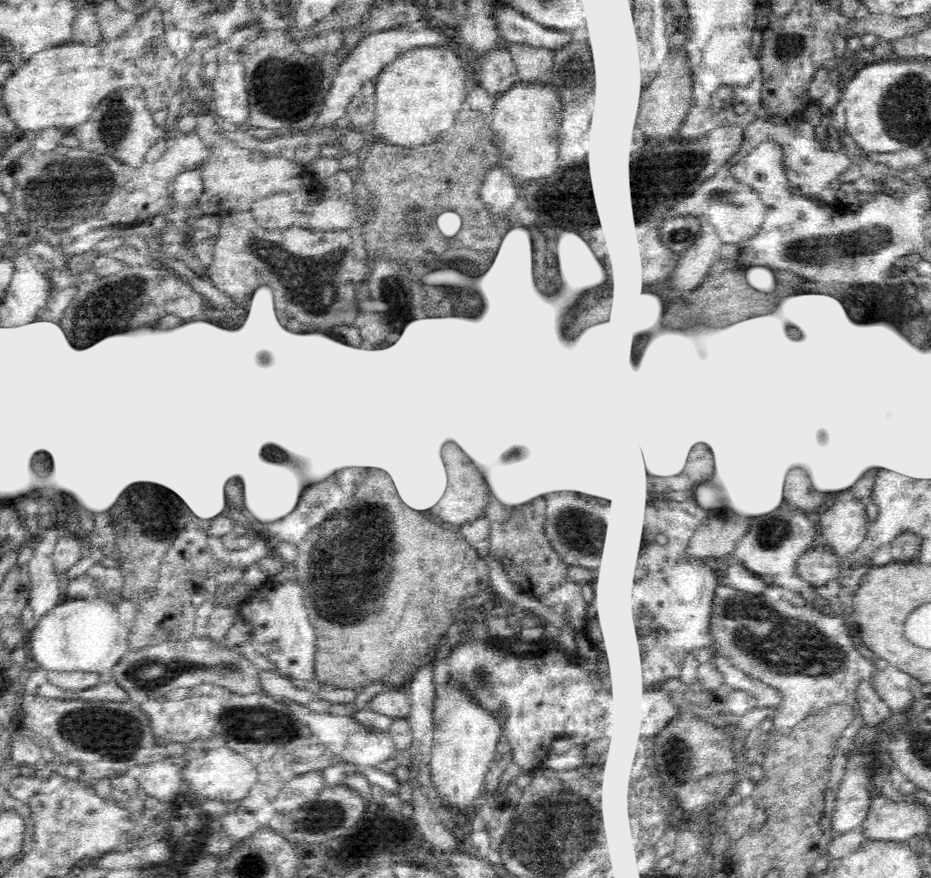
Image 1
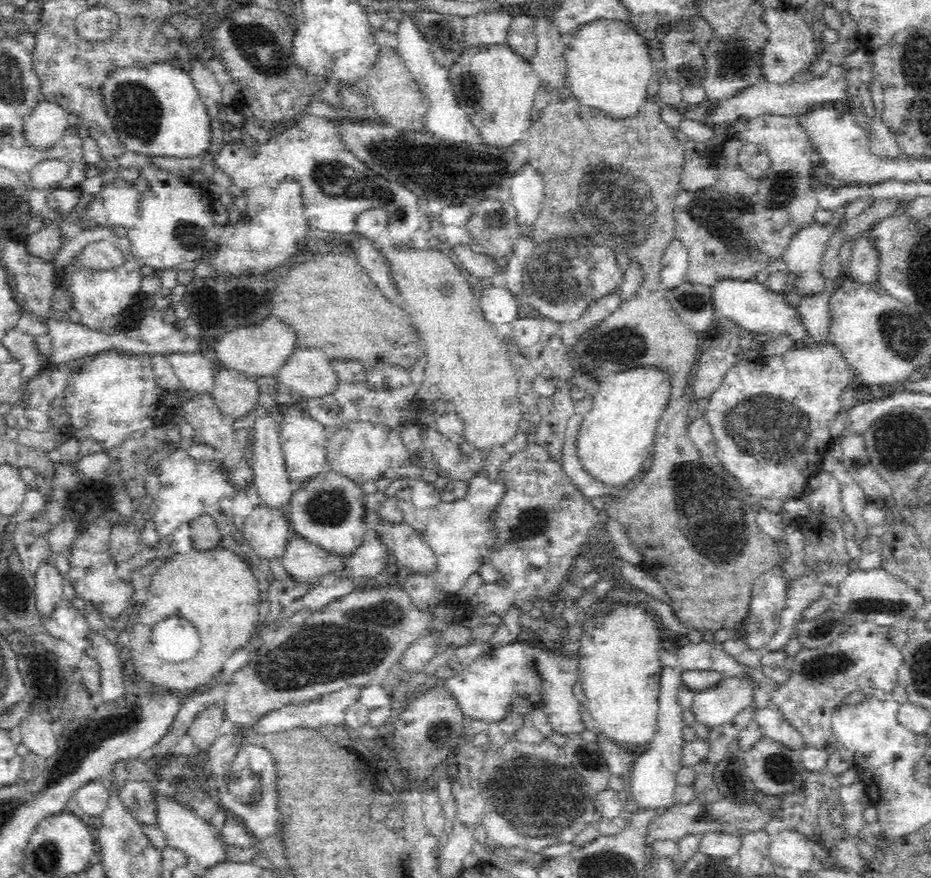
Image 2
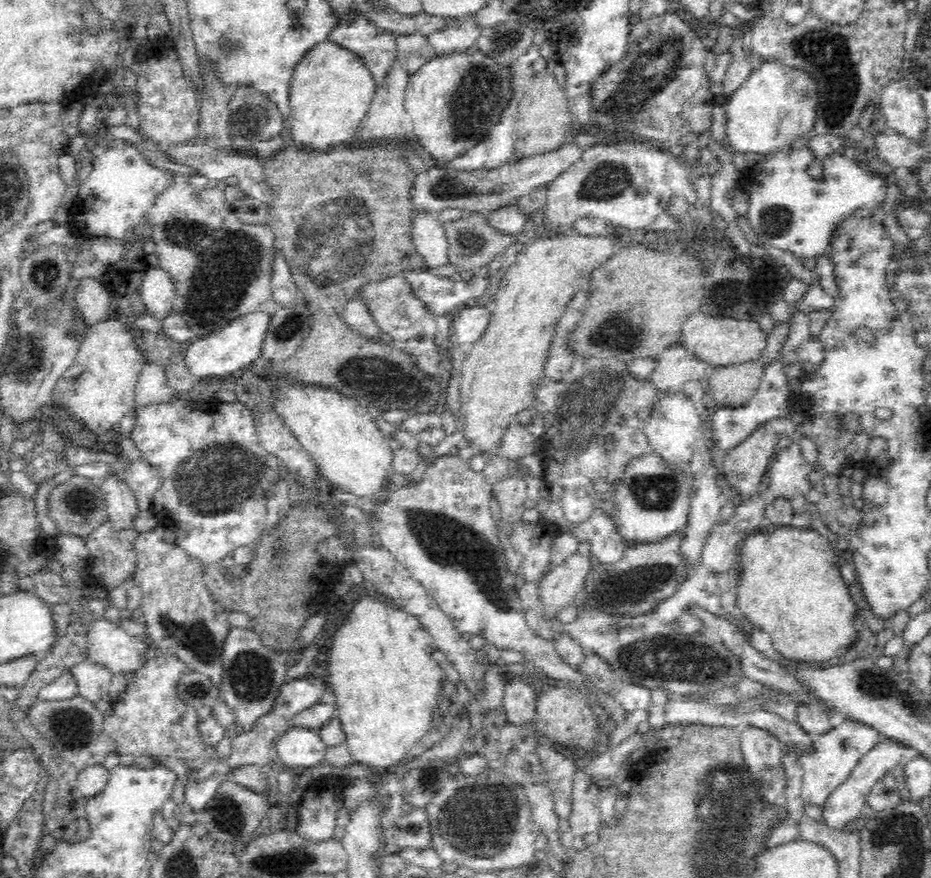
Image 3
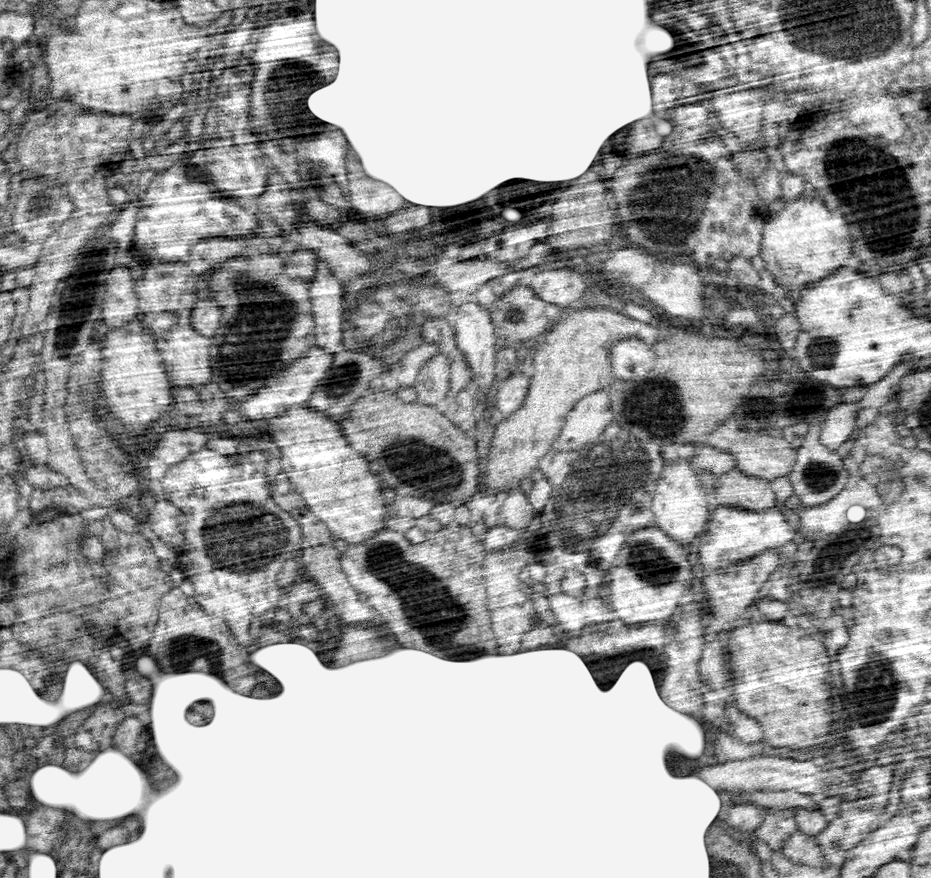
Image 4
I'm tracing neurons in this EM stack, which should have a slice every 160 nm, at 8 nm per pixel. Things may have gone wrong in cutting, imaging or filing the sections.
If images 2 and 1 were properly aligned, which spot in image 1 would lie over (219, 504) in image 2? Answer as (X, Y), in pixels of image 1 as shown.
(887, 511)

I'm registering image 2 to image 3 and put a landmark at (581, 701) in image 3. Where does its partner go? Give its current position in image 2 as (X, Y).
(424, 691)

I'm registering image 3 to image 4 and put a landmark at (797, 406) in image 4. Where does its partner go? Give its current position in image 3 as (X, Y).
(767, 281)

